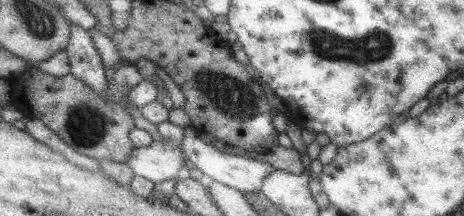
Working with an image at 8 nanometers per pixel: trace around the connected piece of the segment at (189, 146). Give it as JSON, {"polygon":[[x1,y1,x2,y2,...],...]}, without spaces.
{"polygon":[[187,127,183,130,181,149,183,149,183,153,185,153,185,158,189,160,195,168,199,169,202,175,207,175,212,181,214,180,241,193,257,193,261,188,264,177,275,170,275,167,271,167,267,162,261,163,261,161,257,161,257,159,253,159,253,157,224,153,217,150,215,146,207,145,207,143,199,139,198,133,194,131,192,127]]}

